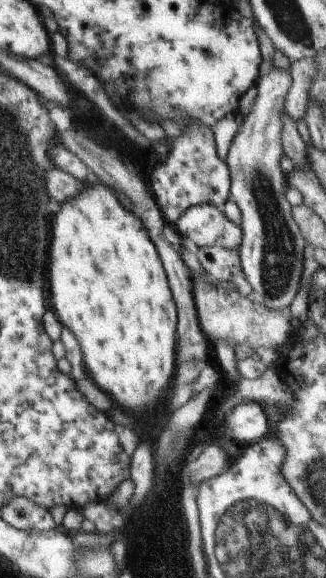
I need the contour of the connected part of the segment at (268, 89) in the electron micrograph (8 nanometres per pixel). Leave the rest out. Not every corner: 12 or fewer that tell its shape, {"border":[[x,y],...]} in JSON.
{"border":[[291,75],[256,83],[225,164],[237,249],[263,306],[289,311],[305,239],[286,201]]}

